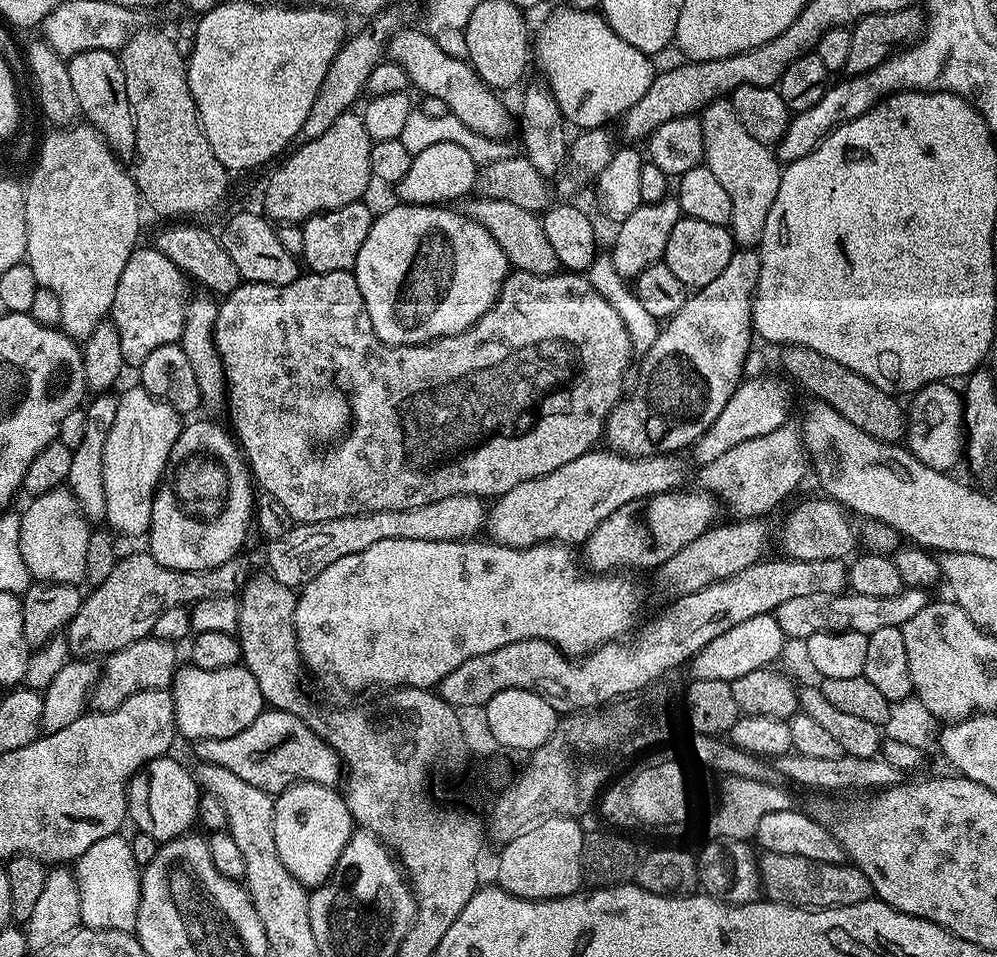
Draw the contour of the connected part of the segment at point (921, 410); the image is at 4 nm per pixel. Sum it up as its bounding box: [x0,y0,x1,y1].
[906,382,966,473]

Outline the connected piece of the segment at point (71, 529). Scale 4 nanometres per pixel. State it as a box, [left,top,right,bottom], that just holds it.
[18,486,93,585]

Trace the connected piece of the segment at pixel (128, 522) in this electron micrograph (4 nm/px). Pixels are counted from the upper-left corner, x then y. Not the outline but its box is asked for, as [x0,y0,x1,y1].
[104,386,181,537]

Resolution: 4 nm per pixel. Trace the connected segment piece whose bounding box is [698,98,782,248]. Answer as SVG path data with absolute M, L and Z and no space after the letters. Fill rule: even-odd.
M727 99L713 100L699 113L698 119L704 139L704 164L710 174L718 178L718 183L726 189L726 194L730 194L732 239L741 248L756 248L766 230L770 206L774 206L774 198L778 198L781 161L776 159L769 145L746 134L746 126L738 122L738 114L734 114Z

